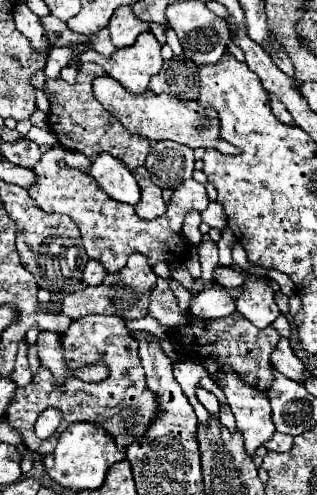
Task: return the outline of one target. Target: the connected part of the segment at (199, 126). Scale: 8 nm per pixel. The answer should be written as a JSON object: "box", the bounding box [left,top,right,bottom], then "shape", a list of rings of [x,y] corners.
{"box":[93,76,235,154],"shape":[[[99,76],[93,80],[95,98],[103,104],[105,110],[117,116],[117,120],[131,132],[145,136],[153,142],[157,140],[173,140],[185,144],[189,148],[217,148],[223,154],[235,154],[235,148],[219,138],[219,118],[211,108],[201,110],[195,100],[179,100],[171,94],[155,94],[151,90],[143,94],[131,94],[111,76]]]}

